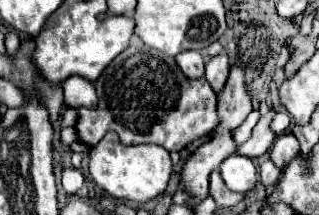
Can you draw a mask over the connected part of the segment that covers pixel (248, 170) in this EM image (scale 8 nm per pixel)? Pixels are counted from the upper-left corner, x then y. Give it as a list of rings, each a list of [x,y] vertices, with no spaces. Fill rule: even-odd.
[[[236,153],[222,161],[220,175],[222,175],[226,187],[230,191],[238,191],[238,193],[250,191],[258,179],[258,171],[256,171],[252,159],[244,157],[244,155],[236,155]]]

